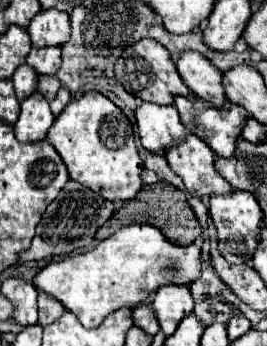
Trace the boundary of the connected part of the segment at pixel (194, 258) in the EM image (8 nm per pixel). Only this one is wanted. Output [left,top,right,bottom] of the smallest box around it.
[32,225,200,327]

